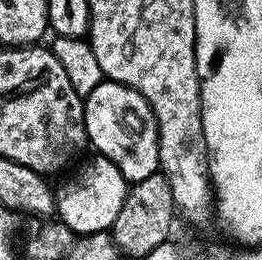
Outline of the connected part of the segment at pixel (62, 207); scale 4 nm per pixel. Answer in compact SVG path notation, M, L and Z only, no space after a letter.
M95 155L76 173L56 198L56 214L75 235L109 231L124 204L129 183L118 168L102 155Z

